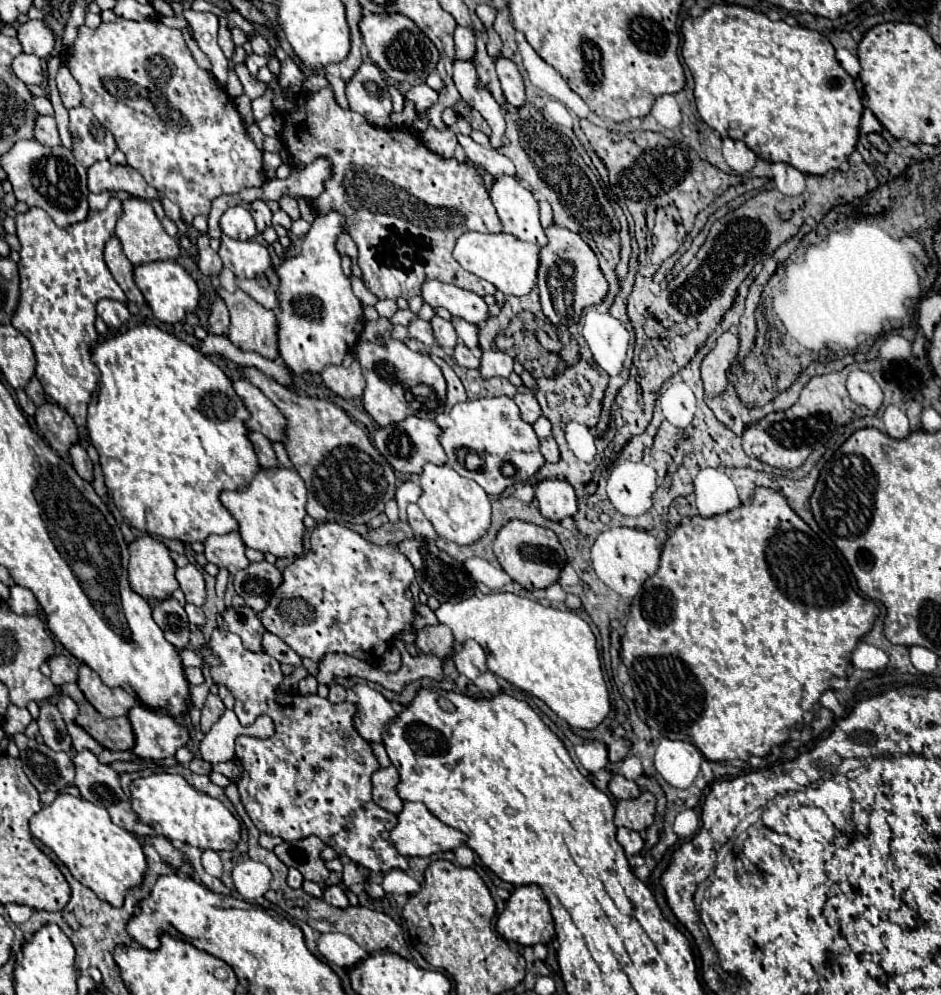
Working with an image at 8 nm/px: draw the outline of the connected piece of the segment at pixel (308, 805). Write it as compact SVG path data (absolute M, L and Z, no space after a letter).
M215 627L211 635L211 647L221 657L221 665L211 667L211 677L215 683L225 683L235 695L235 715L243 727L251 725L257 715L269 715L275 721L275 735L269 739L253 739L239 735L235 739L237 759L243 763L243 777L237 781L241 803L245 805L247 815L261 833L279 835L285 841L297 841L307 835L317 835L325 845L333 847L339 855L351 857L357 865L363 865L371 871L387 873L391 869L407 869L407 859L381 837L381 831L391 829L397 817L371 799L371 773L379 769L375 755L371 753L369 743L353 729L353 703L345 701L339 705L329 703L319 695L301 695L285 691L283 673L279 661L269 653L249 651L243 647L241 639L235 633L229 633L221 627Z

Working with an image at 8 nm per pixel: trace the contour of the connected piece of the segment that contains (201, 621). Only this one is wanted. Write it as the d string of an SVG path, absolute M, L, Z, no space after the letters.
M187 603L187 605L185 605L185 611L187 611L187 615L189 615L189 623L193 623L193 625L197 625L197 627L203 627L203 625L205 625L205 615L203 615L203 609L201 609L201 607Z

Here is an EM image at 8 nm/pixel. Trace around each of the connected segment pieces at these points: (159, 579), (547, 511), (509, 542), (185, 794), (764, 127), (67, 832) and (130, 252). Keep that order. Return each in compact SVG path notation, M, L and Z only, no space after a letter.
M139 537L129 545L129 555L129 583L137 595L165 599L179 587L173 577L177 567L161 541Z
M543 479L535 487L535 503L543 517L559 521L577 513L577 497L565 479Z
M517 519L509 521L507 525L501 527L501 531L497 533L493 551L495 551L495 557L499 559L501 567L505 569L505 573L513 581L523 585L527 591L545 589L551 583L555 583L559 579L561 567L565 563L563 547L557 541L557 535L553 531L527 523L527 521L517 521Z
M151 773L147 777L137 777L129 785L131 789L131 807L137 813L139 821L149 825L155 833L167 837L169 841L187 843L199 849L213 851L233 851L241 837L239 821L233 813L217 799L207 793L195 791L181 775L171 773Z
M711 5L701 17L687 17L681 23L681 33L683 33L683 47L681 47L681 55L695 79L695 103L697 103L697 111L701 115L701 119L717 129L721 133L721 137L731 137L731 139L739 139L743 143L747 143L747 147L761 159L765 161L783 161L793 165L795 169L799 169L801 173L813 173L813 175L825 175L831 169L839 169L843 161L849 159L849 155L855 149L857 143L857 135L859 135L859 121L861 121L861 111L863 111L863 103L861 97L855 89L855 81L853 77L839 65L839 61L835 59L835 49L829 43L829 39L825 35L821 35L819 31L811 31L807 27L801 25L787 25L785 21L771 21L769 17L765 17L763 13L757 13L753 9L747 7L739 7L739 5Z
M57 795L51 805L45 805L31 817L31 833L67 865L81 885L89 887L101 901L107 901L113 907L123 907L127 891L137 889L143 883L147 859L141 841L109 821L105 807L73 795Z
M129 197L121 201L123 205L123 213L117 221L117 229L115 235L119 237L123 251L127 255L127 259L133 265L141 265L141 263L149 263L149 261L163 261L163 259L177 259L179 257L179 243L175 237L169 237L161 225L161 221L157 219L153 207L149 201L139 199L139 197Z

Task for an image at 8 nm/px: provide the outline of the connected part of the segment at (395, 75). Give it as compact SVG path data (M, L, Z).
M401 13L363 15L359 21L359 29L375 65L395 81L419 83L435 69L439 61L439 51L433 41L409 17Z

